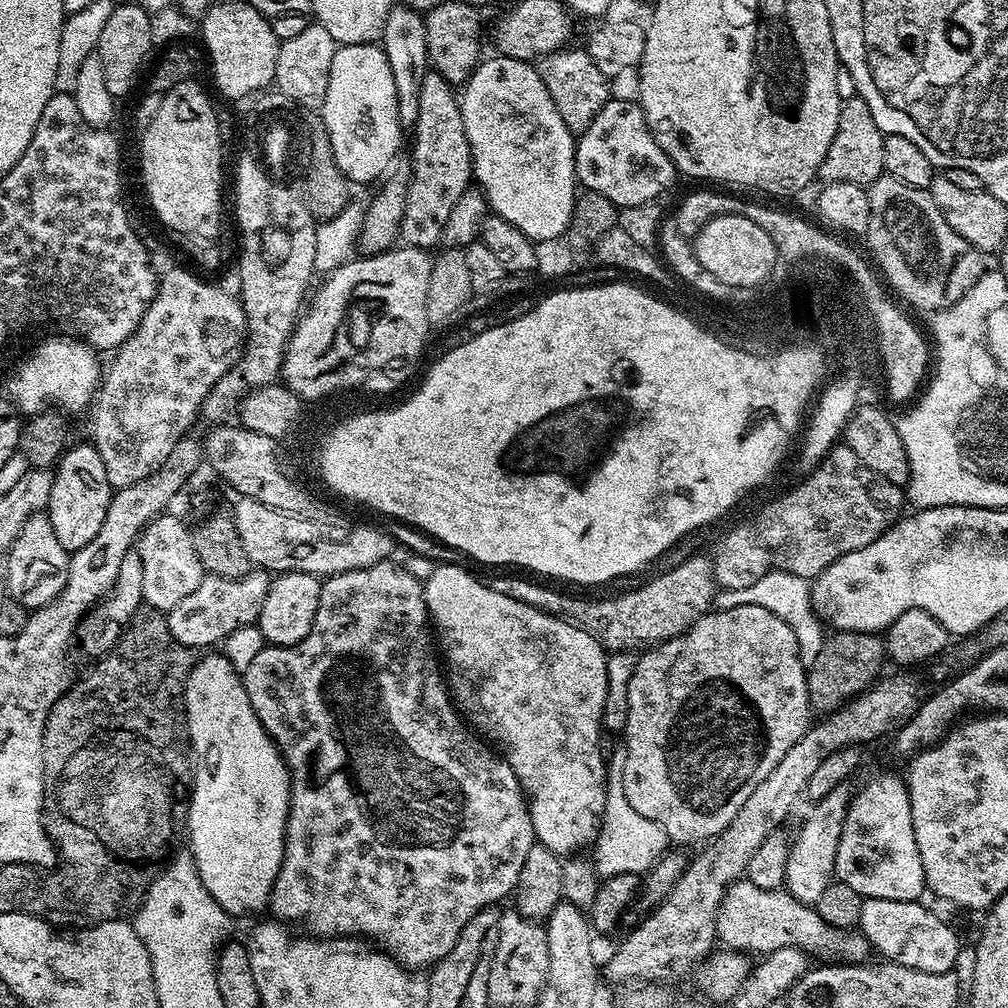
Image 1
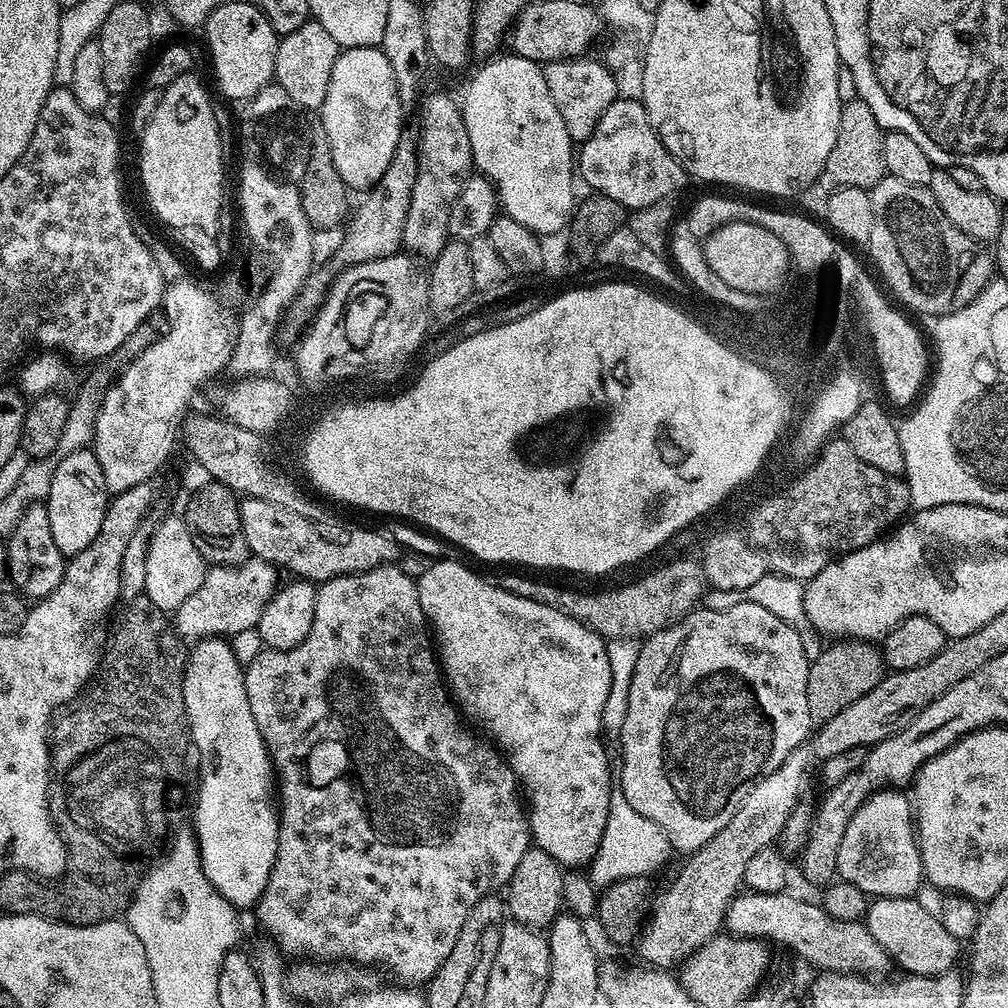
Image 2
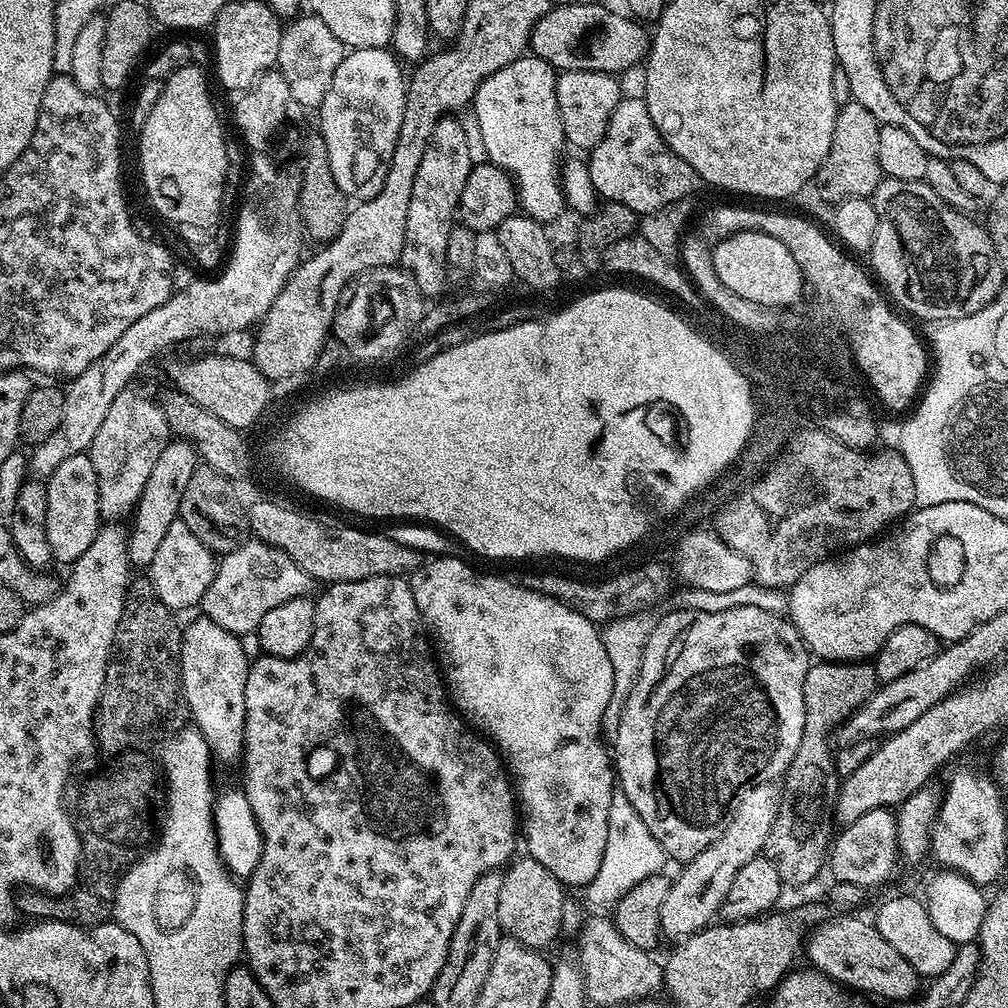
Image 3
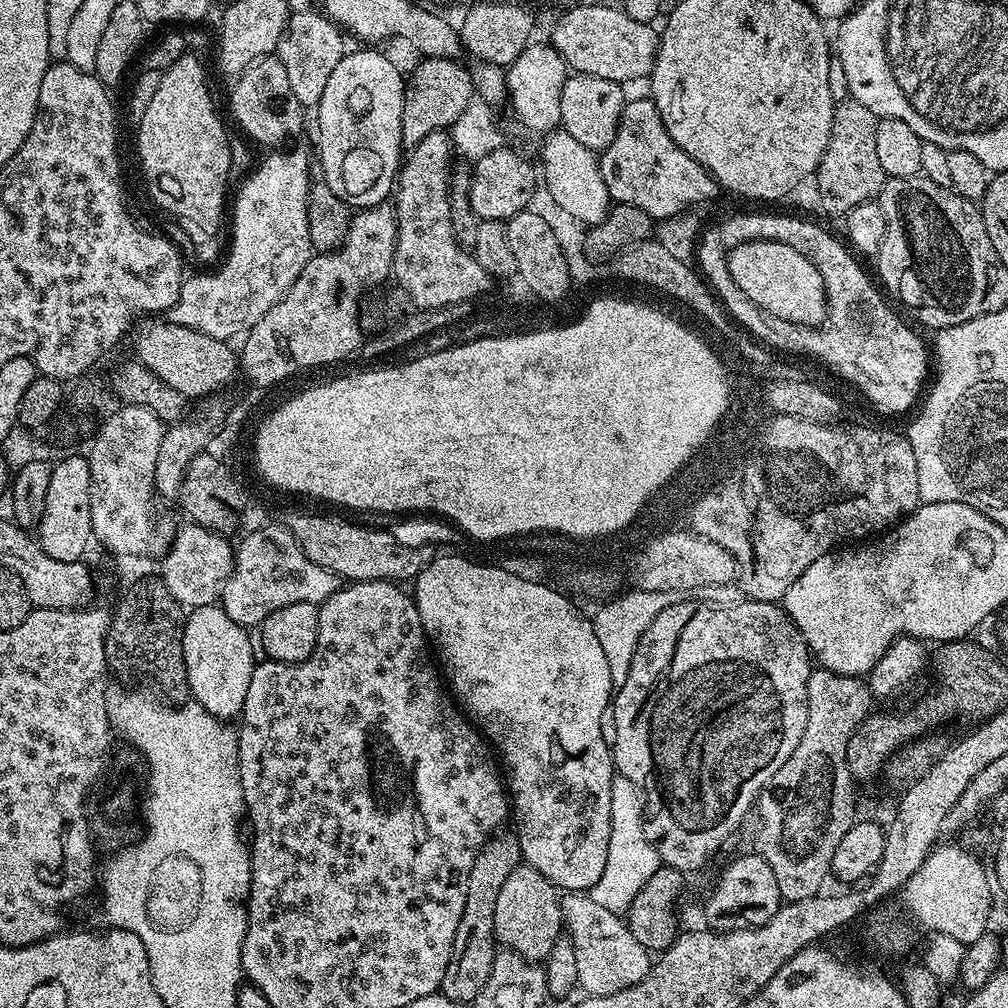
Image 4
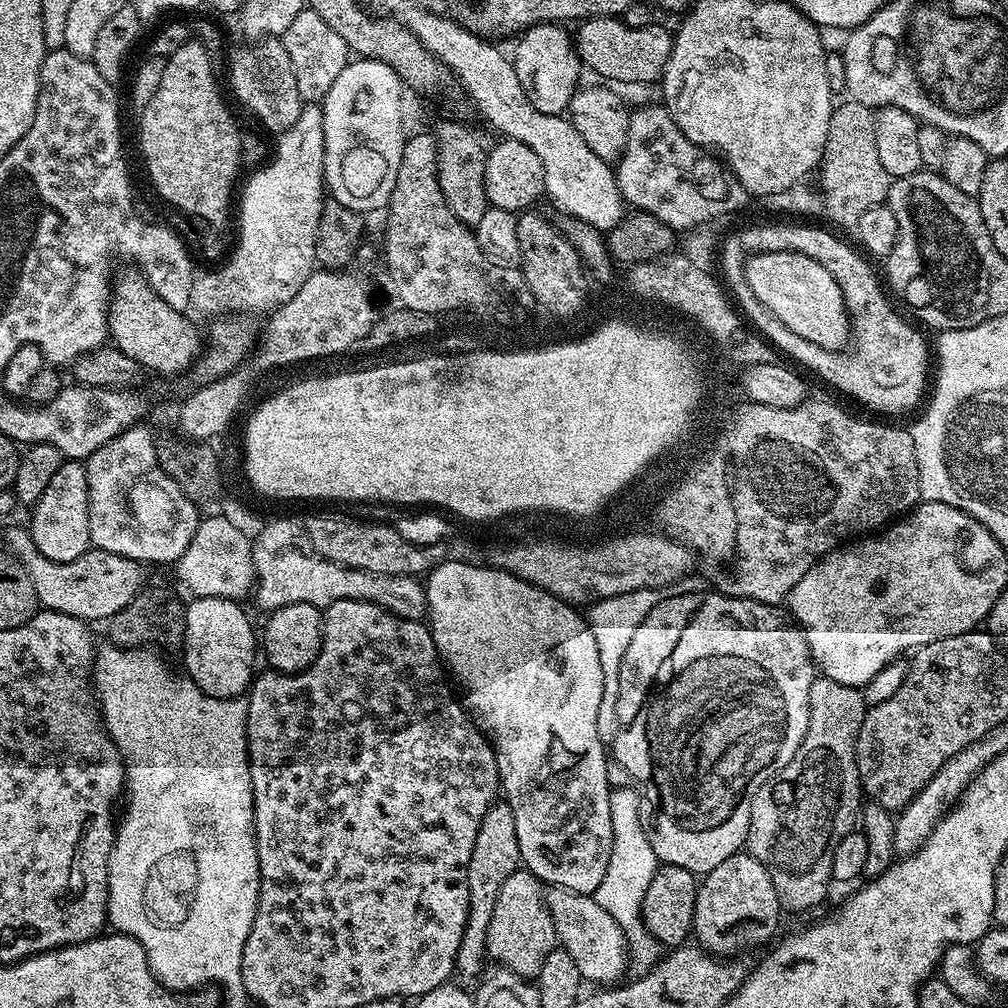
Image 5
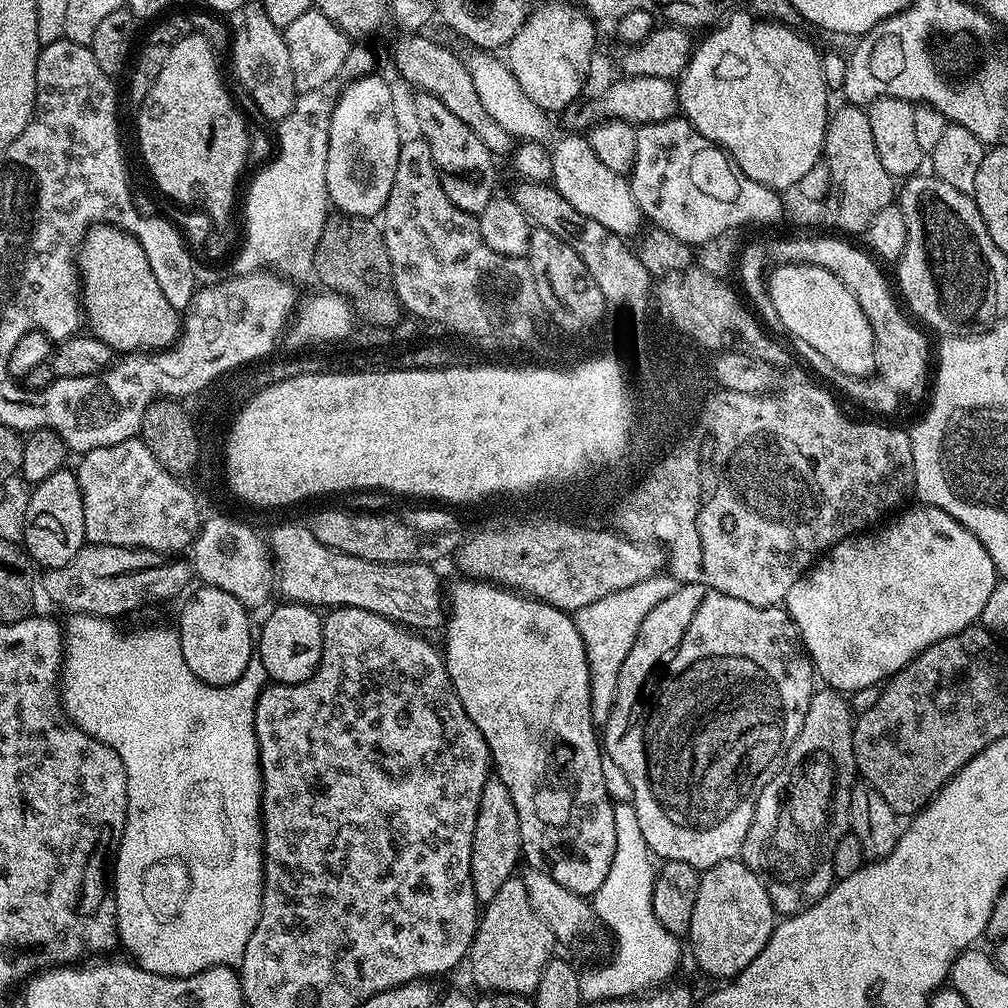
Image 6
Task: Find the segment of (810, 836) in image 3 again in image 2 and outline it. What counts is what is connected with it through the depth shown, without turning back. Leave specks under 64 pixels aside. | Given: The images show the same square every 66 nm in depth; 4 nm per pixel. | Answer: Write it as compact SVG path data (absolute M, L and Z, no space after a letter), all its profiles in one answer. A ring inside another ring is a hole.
M840 638L829 644L832 644L829 648L812 656L808 665L806 706L810 706L810 714L816 722L834 718L834 714L846 710L850 702L858 702L862 694L870 694L886 675L883 651L875 643Z

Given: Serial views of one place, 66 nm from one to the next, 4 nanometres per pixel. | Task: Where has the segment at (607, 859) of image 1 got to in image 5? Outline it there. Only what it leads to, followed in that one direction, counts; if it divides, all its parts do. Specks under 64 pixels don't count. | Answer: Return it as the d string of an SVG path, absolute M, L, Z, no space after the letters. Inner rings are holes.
M615 787L610 796L610 820L612 844L610 863L606 875L593 898L603 910L606 910L624 932L629 959L641 968L653 967L662 956L662 946L645 928L641 918L642 900L656 869L658 861L650 846L647 829L642 819L642 798L635 788Z

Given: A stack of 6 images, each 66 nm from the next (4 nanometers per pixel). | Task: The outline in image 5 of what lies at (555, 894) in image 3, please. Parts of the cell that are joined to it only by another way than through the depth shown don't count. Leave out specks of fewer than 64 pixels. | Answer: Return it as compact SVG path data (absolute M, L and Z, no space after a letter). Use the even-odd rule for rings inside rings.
M517 870L502 882L502 890L498 893L498 906L494 906L494 915L490 917L490 930L486 938L486 950L488 960L508 969L509 972L525 978L536 978L542 970L542 964L552 949L557 947L558 941L555 932L555 921L551 918L551 912L545 904L545 885L533 872Z

